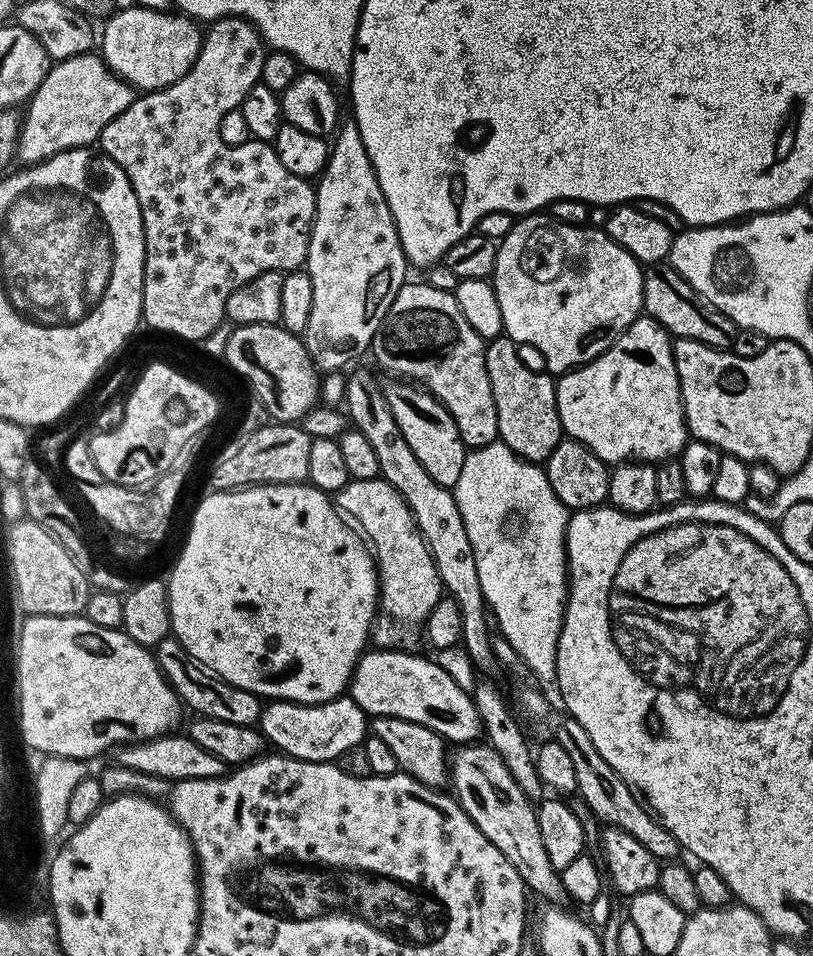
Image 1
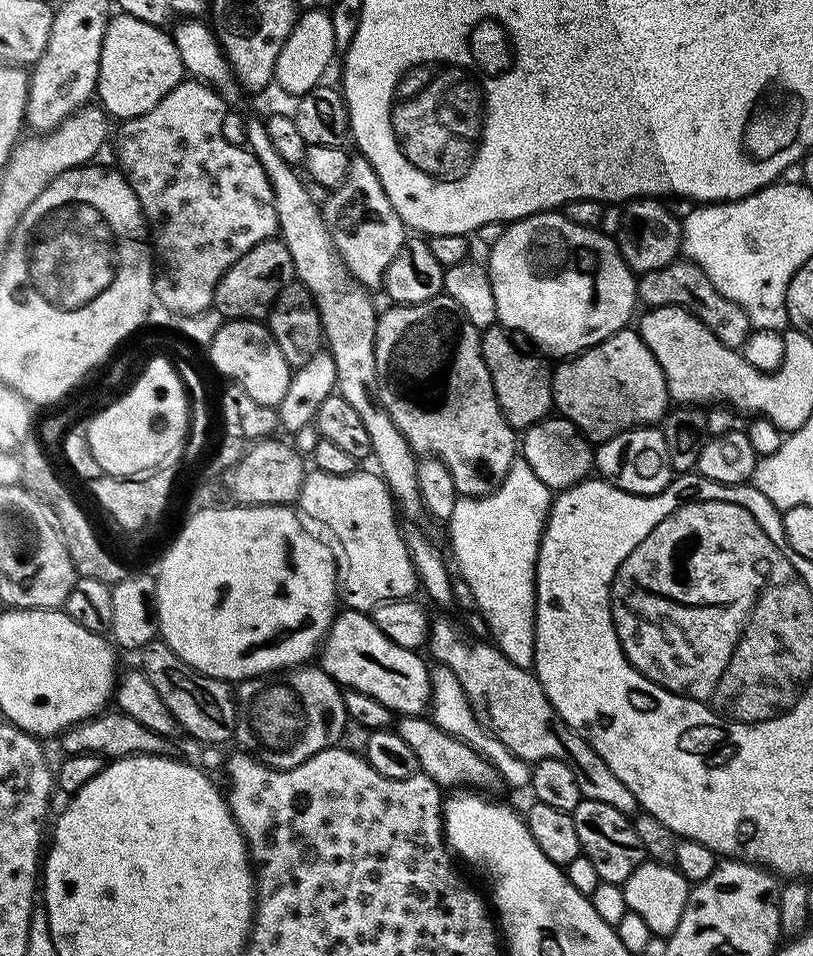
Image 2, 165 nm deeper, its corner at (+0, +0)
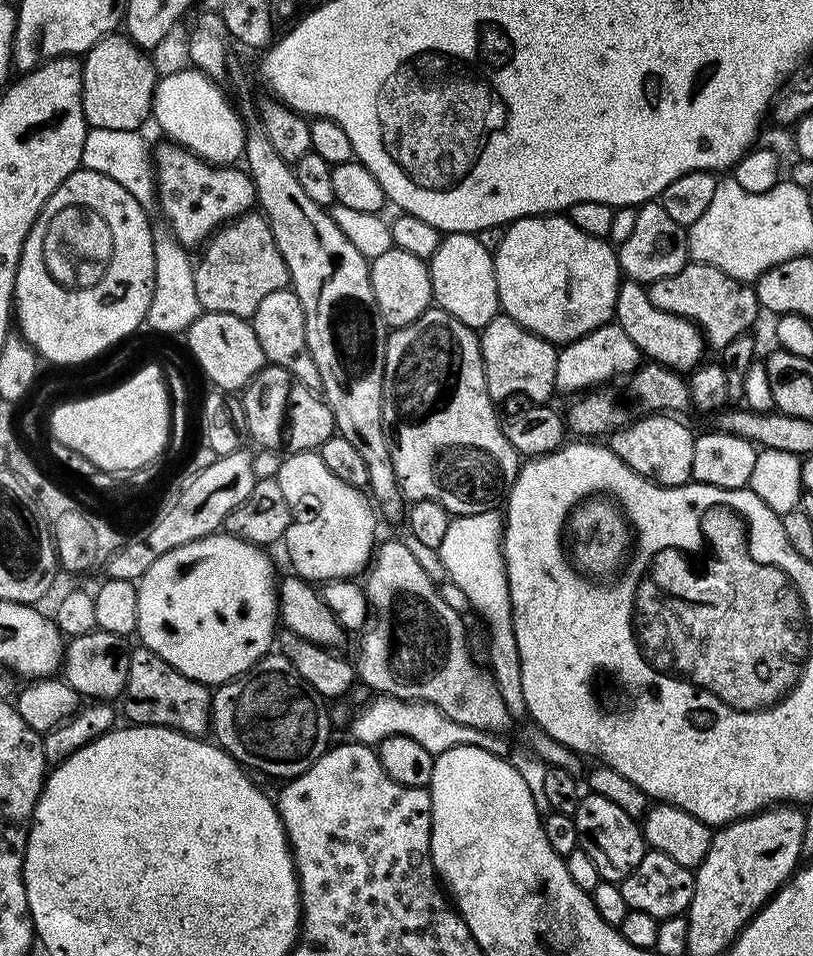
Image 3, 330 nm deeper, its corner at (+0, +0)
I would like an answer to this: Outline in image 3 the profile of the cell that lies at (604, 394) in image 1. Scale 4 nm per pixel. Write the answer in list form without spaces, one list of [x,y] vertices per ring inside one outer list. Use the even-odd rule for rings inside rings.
[[[615,322],[603,324],[598,330],[594,330],[582,338],[572,340],[569,344],[563,345],[557,351],[556,357],[558,358],[556,387],[561,393],[564,391],[572,392],[571,394],[580,394],[585,390],[591,389],[593,386],[603,386],[615,381],[617,378],[623,378],[635,372],[642,364],[642,357],[638,346],[634,346],[634,342],[630,342],[630,338],[626,338],[626,330],[622,330],[619,324]]]

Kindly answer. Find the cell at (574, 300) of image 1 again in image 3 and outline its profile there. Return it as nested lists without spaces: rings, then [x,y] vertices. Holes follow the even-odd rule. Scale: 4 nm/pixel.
[[[564,214],[523,216],[507,225],[503,232],[500,245],[494,248],[496,285],[503,315],[557,346],[582,338],[615,317],[622,271],[617,249],[611,248],[607,239],[583,232]]]

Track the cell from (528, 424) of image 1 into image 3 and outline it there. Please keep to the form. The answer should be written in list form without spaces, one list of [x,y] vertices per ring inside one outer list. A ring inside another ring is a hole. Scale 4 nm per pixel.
[[[497,314],[496,317],[479,329],[480,353],[486,374],[486,386],[493,402],[508,400],[511,396],[525,396],[525,401],[536,406],[549,403],[552,392],[557,391],[558,374],[557,345],[544,340],[538,334],[526,330],[510,317]]]

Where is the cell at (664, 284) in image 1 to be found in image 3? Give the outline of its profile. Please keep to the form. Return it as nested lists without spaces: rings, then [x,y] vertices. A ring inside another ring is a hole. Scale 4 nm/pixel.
[[[689,262],[682,270],[678,270],[678,274],[658,278],[657,281],[649,283],[646,291],[650,302],[654,306],[658,306],[658,310],[666,310],[666,314],[678,314],[696,325],[700,333],[704,335],[709,349],[722,350],[726,346],[730,346],[730,342],[734,342],[734,338],[745,335],[751,329],[748,327],[755,322],[756,315],[761,315],[762,312],[756,297],[756,289],[751,283],[734,278],[730,274],[718,270],[718,266],[710,266],[709,264]]]

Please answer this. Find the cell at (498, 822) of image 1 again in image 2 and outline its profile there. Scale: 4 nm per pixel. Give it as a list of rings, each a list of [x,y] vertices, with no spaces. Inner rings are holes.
[[[400,716],[394,724],[394,731],[406,742],[410,750],[418,757],[420,772],[429,776],[444,790],[488,790],[501,783],[496,767],[489,760],[482,759],[476,751],[470,749],[461,740],[433,724],[424,716]]]

